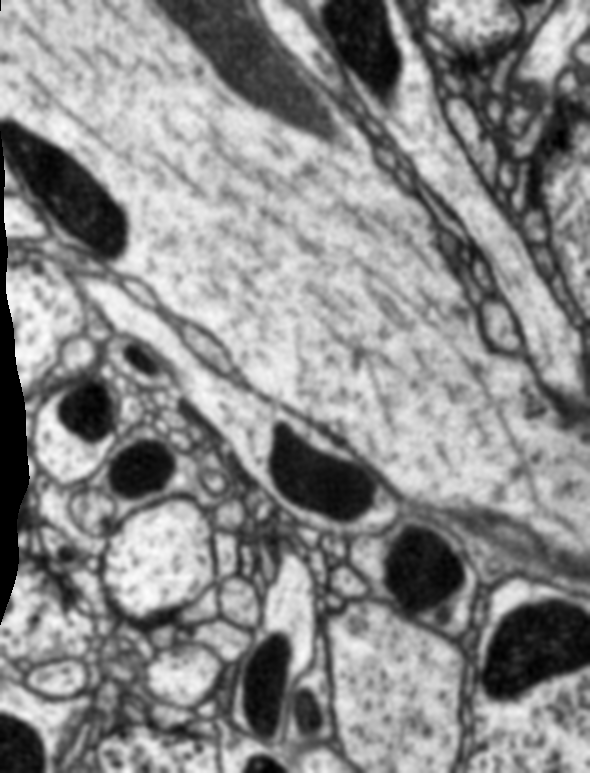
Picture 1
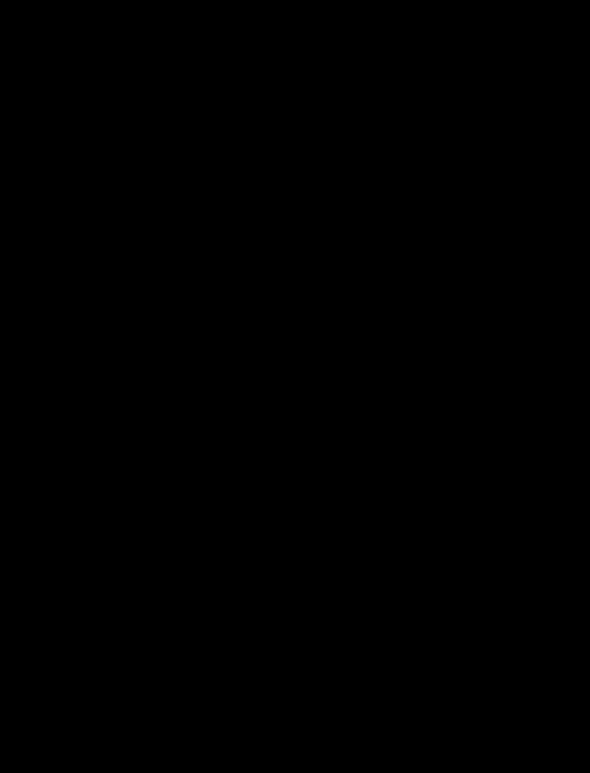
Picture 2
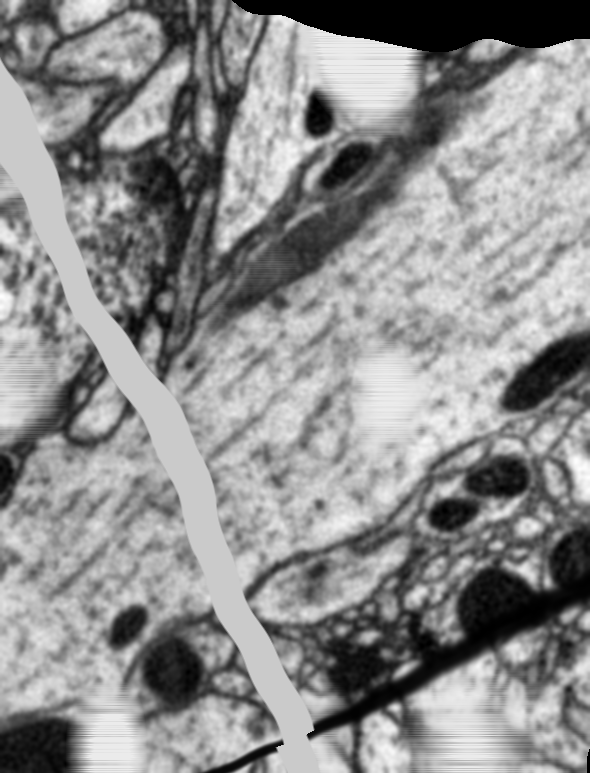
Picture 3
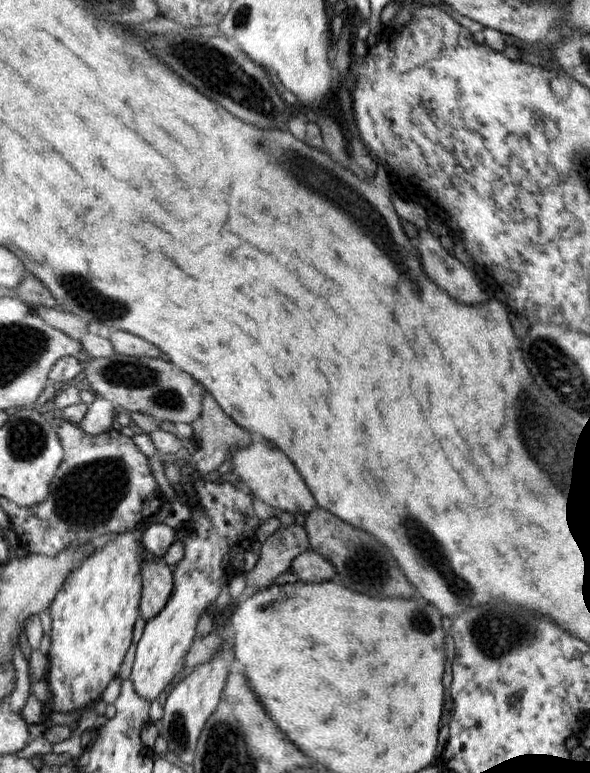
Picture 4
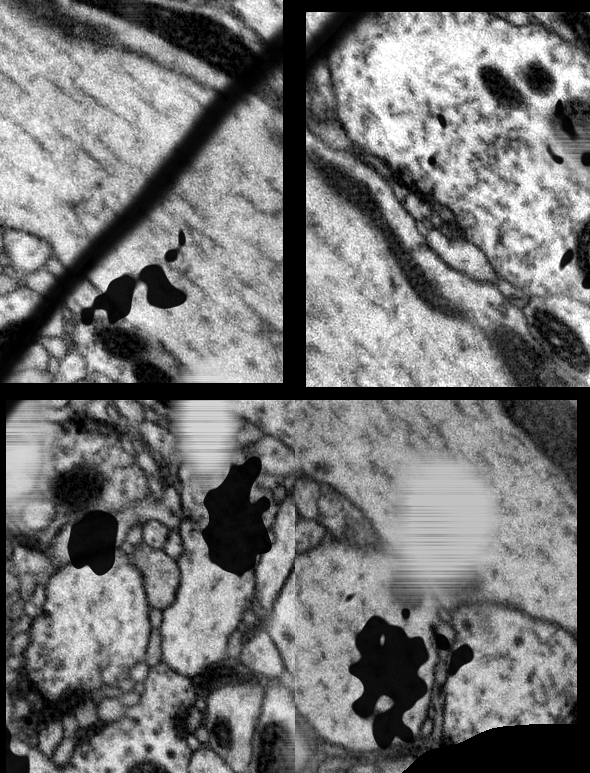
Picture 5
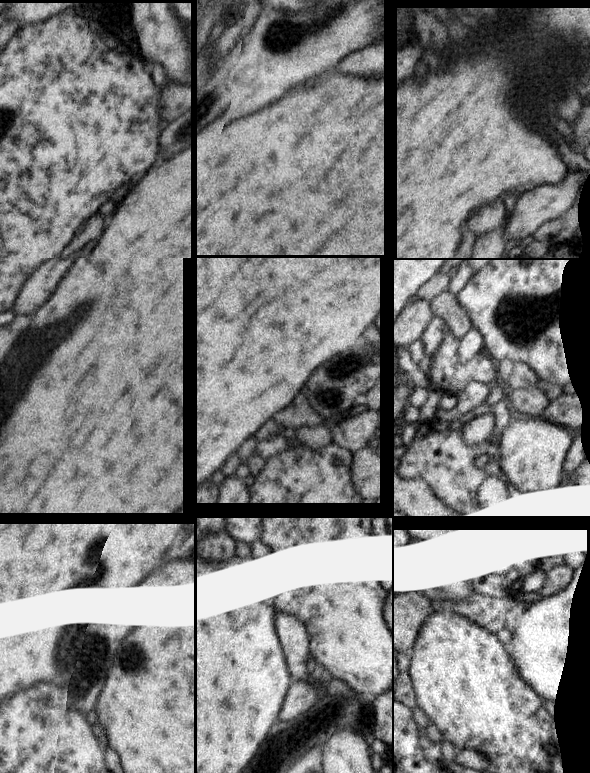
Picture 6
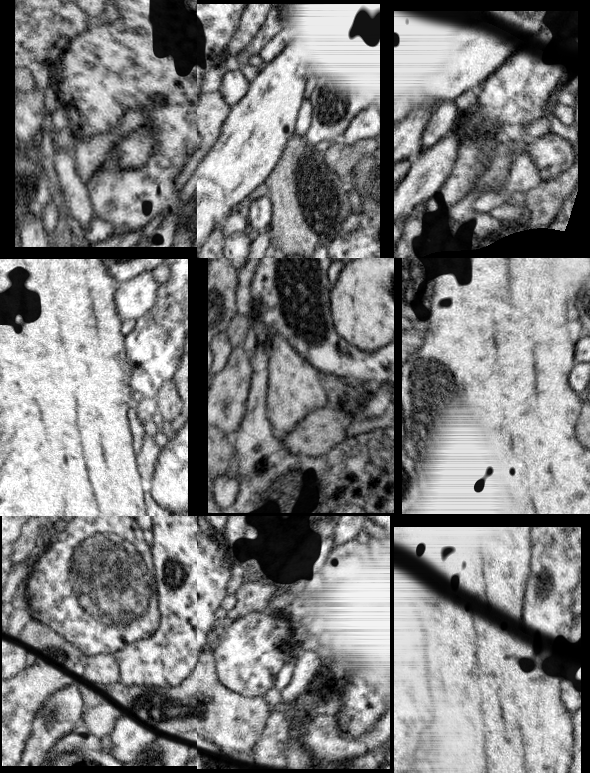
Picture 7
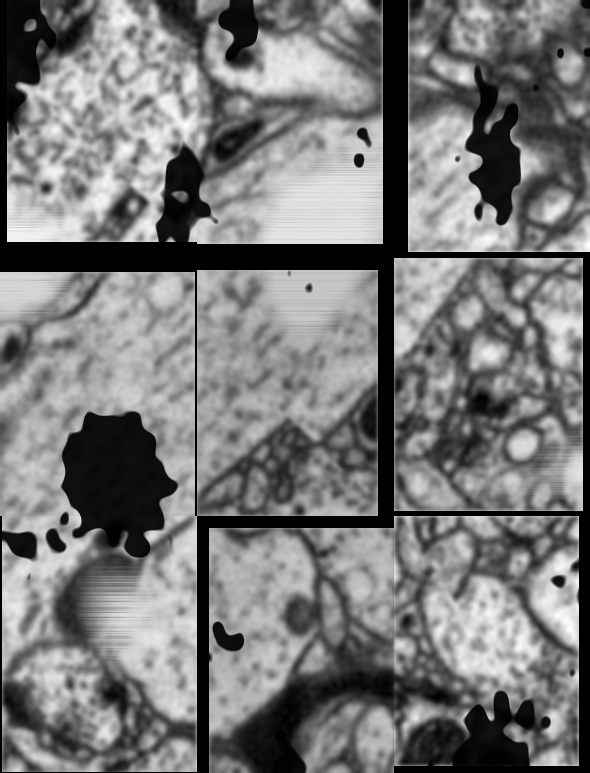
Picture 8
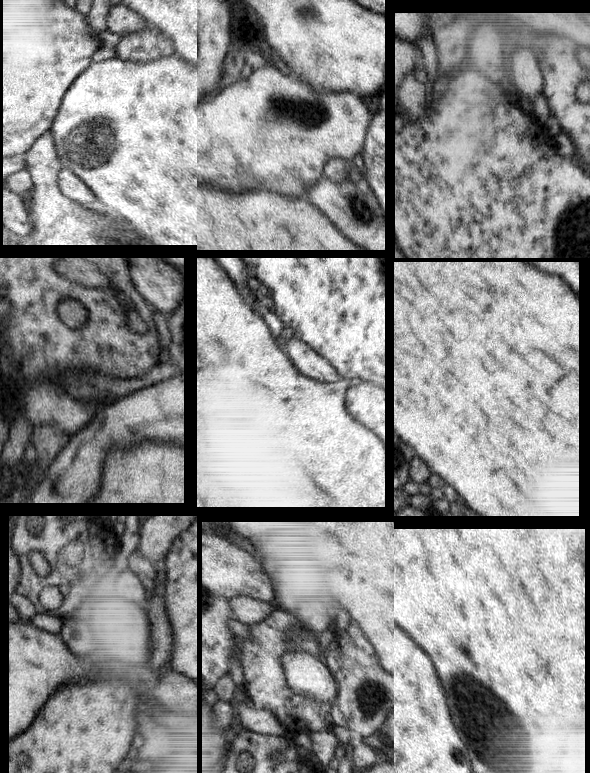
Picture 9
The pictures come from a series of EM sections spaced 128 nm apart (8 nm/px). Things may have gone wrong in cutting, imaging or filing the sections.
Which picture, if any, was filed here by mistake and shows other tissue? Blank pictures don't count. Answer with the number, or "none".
7

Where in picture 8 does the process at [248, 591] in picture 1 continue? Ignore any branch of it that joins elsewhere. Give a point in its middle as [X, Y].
[445, 562]

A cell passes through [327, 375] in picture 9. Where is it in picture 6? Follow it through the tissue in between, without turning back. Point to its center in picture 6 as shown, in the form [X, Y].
[43, 279]

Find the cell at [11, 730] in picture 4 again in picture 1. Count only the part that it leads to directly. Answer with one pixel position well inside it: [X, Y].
[66, 679]

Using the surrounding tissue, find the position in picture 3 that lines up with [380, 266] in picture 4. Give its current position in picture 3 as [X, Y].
[191, 390]

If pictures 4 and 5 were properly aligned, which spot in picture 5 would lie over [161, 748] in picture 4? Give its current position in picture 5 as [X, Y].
[205, 735]

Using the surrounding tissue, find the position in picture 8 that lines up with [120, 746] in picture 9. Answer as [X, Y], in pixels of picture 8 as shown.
[441, 647]

